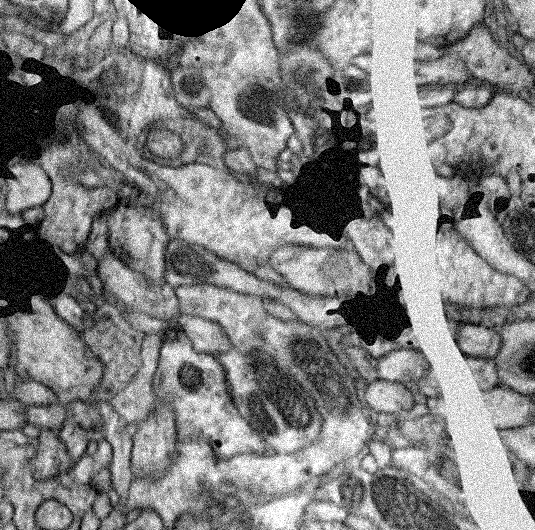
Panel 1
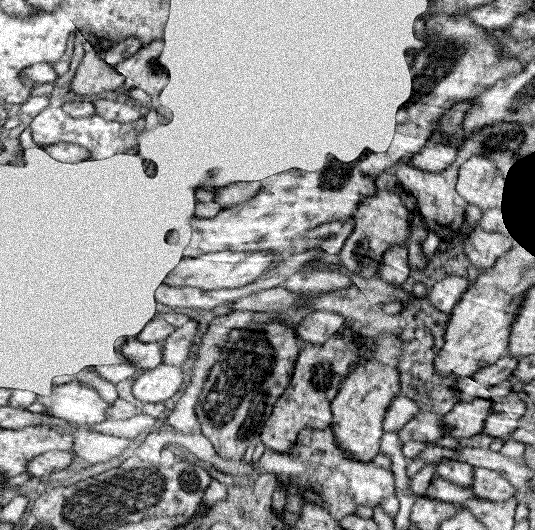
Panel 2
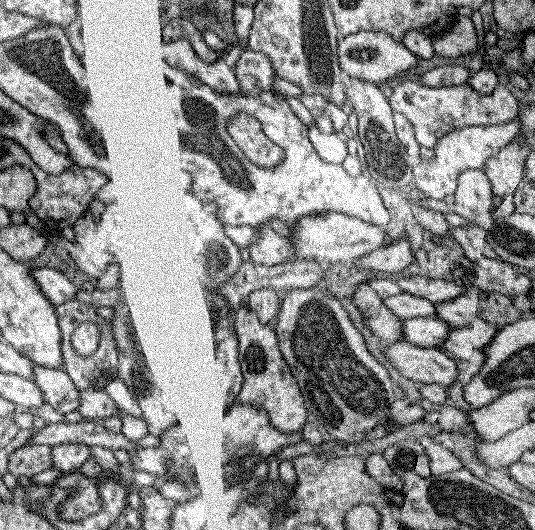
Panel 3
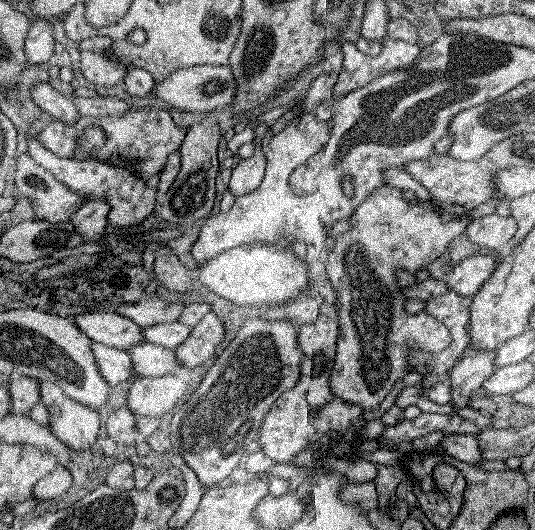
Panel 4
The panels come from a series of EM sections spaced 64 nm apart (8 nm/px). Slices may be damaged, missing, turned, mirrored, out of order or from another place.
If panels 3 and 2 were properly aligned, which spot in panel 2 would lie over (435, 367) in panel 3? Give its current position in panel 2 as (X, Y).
(155, 386)

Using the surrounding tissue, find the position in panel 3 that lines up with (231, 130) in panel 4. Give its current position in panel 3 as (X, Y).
(339, 101)

